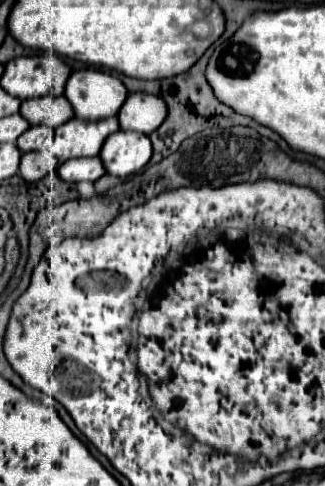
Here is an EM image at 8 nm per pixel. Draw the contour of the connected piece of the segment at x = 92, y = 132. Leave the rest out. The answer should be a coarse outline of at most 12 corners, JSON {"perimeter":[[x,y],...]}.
{"perimeter":[[116,116],[98,122],[72,118],[54,130],[60,162],[98,156],[120,126]]}

